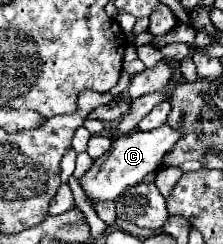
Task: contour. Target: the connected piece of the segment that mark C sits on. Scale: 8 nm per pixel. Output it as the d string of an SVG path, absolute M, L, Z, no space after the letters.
M168 124L158 126L150 132L132 132L128 136L116 138L112 142L112 148L108 154L98 158L94 166L86 172L82 178L82 190L86 192L90 202L104 202L104 200L116 200L128 186L136 186L142 182L146 174L156 172L164 164L164 156L172 152L172 146L182 138L180 128L172 128Z

